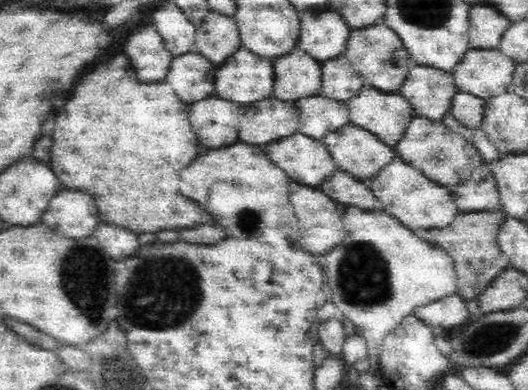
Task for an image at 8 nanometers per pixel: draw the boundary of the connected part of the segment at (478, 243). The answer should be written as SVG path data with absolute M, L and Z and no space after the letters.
M502 210L461 212L456 214L453 222L445 228L429 228L429 230L419 230L415 234L449 255L453 260L453 271L458 280L456 294L465 300L476 300L486 291L496 276L510 268L509 259L501 253L496 241L497 232L507 217L508 215Z

